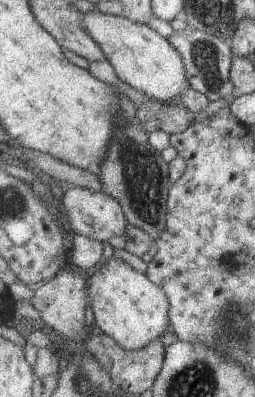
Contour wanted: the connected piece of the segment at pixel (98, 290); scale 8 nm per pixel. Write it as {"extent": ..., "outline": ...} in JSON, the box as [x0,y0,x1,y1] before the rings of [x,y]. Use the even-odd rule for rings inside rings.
{"extent":[88,256,172,351],"outline":[[[111,256],[89,279],[88,298],[94,314],[94,328],[112,336],[121,346],[130,351],[141,350],[171,329],[172,303],[166,290],[125,260]]]}

